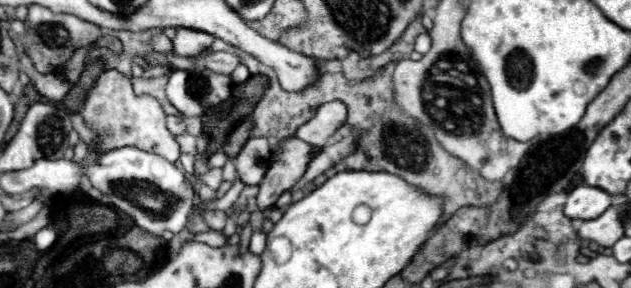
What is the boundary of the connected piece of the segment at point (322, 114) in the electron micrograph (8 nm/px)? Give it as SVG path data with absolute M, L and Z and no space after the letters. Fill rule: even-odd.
M327 102L317 110L317 114L307 124L303 124L295 132L295 138L311 144L315 154L325 146L327 138L345 122L345 118L347 118L347 108L343 102Z

